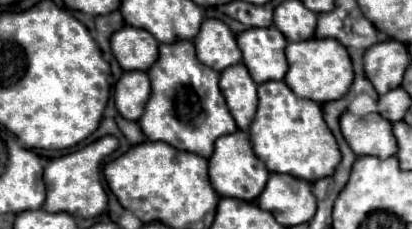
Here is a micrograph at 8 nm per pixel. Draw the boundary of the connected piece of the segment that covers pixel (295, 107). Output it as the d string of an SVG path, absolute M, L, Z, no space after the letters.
M265 81L257 91L259 109L249 129L249 141L265 167L271 173L291 173L309 183L333 175L341 163L341 151L323 119L321 105L297 97L285 81Z

